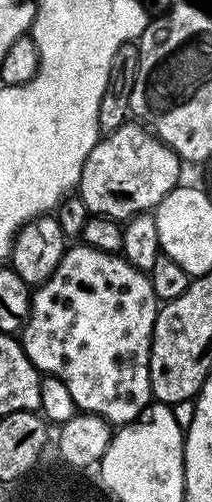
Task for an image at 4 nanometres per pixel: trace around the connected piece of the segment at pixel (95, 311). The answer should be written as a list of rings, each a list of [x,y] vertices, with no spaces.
[[[85,244],[77,245],[71,245],[66,249],[54,271],[43,280],[41,286],[33,287],[30,295],[30,315],[20,331],[20,341],[28,360],[39,372],[46,376],[58,378],[64,384],[64,388],[68,388],[68,392],[72,392],[72,400],[76,400],[79,411],[100,416],[105,422],[111,423],[115,427],[124,426],[126,423],[136,420],[143,408],[149,406],[152,401],[150,392],[150,345],[152,344],[152,332],[156,324],[160,303],[156,292],[152,292],[150,275],[147,271],[137,270],[128,259],[122,257],[121,253],[109,254]]]

